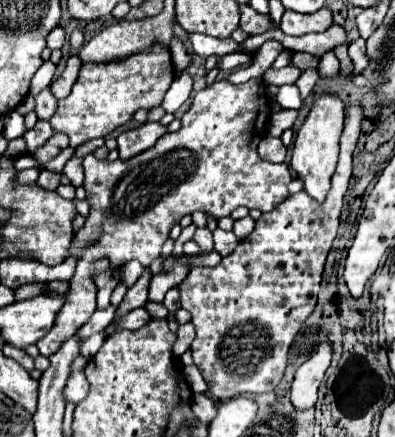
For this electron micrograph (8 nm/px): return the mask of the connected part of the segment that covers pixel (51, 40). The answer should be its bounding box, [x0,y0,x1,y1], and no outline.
[47,25,65,50]

